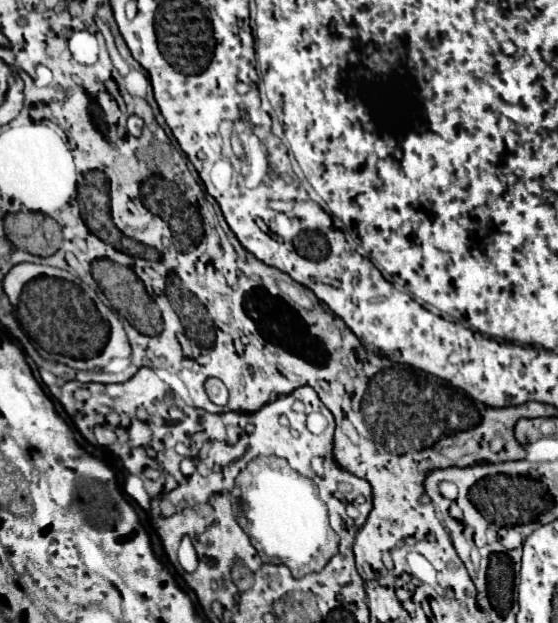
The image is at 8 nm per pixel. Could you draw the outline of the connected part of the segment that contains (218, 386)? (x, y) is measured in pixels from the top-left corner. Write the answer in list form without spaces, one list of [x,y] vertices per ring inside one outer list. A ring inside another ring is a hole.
[[[209,378],[209,380],[205,382],[205,390],[207,390],[209,400],[211,400],[213,404],[217,404],[217,406],[225,406],[225,404],[227,404],[229,392],[227,392],[227,388],[225,388],[225,384],[223,384],[221,380]]]

